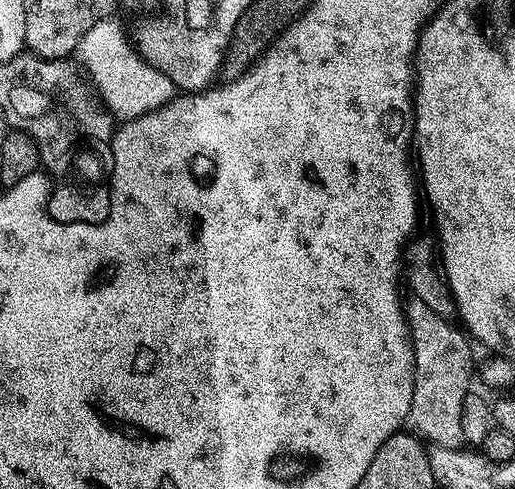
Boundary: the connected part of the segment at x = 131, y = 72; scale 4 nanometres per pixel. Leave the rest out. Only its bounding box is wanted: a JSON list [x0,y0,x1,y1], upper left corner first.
[75,19,175,122]

